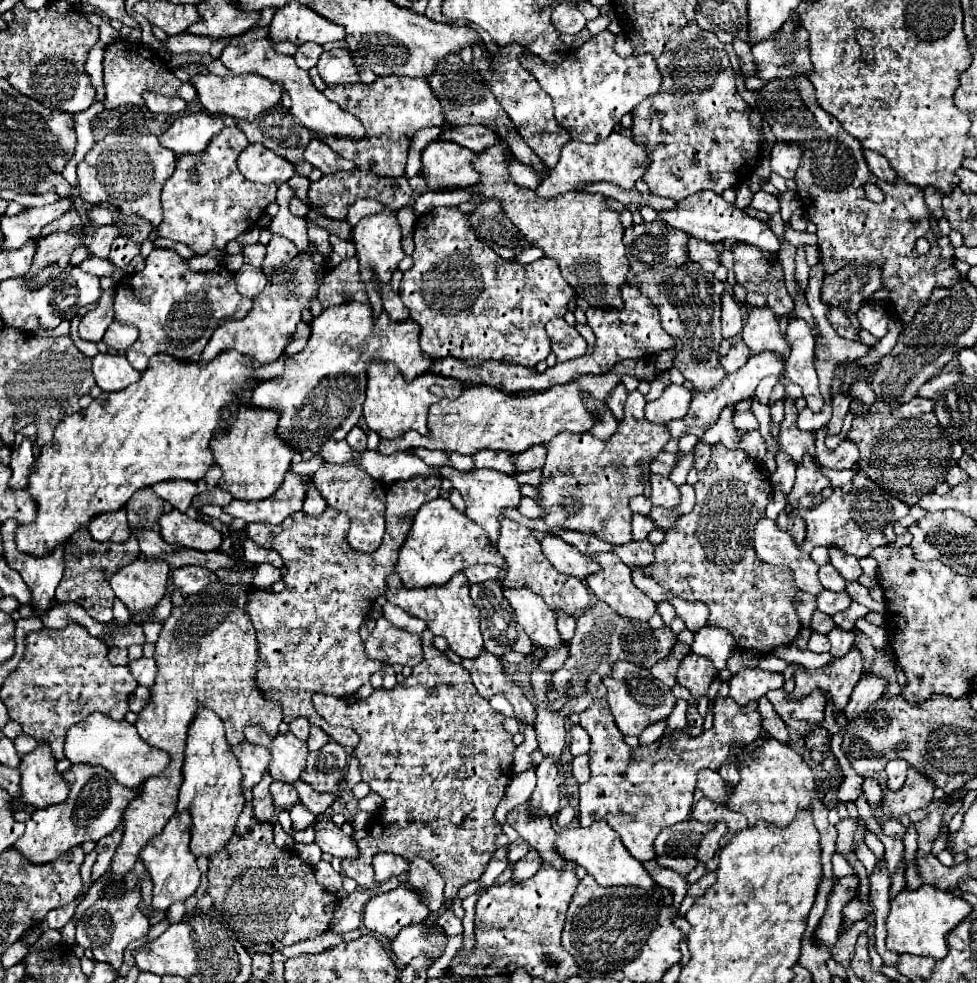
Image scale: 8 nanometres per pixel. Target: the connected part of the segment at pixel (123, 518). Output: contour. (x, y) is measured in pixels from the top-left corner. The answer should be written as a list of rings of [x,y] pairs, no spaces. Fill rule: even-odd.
[[[125,510],[99,514],[89,524],[89,534],[95,542],[125,542],[129,538],[129,524]]]

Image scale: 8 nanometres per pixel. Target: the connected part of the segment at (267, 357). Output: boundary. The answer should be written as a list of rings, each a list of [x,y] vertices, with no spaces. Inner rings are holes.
[[[309,250],[305,254],[295,256],[289,266],[283,272],[275,274],[271,282],[263,288],[263,292],[253,298],[253,308],[243,320],[227,320],[215,330],[201,354],[201,362],[207,364],[225,350],[237,350],[239,354],[249,356],[255,368],[275,362],[281,356],[283,348],[291,342],[295,326],[301,320],[301,310],[309,306],[309,300],[317,294],[321,282],[323,278],[315,276]]]

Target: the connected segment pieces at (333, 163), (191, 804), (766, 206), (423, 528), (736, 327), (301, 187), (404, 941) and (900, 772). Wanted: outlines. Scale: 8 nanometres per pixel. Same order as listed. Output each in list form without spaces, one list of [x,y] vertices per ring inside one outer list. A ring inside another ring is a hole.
[[[313,138],[305,150],[305,160],[319,168],[323,174],[335,174],[339,170],[353,170],[355,164],[351,160],[345,160],[335,150],[331,150],[325,142]]]
[[[199,708],[187,732],[187,748],[183,762],[183,784],[179,788],[179,804],[177,812],[189,812],[193,818],[191,830],[191,852],[197,854],[213,854],[213,850],[221,850],[225,842],[233,836],[235,822],[243,810],[245,798],[241,790],[241,768],[231,752],[223,722],[209,708]]]
[[[757,192],[755,196],[753,196],[753,202],[751,202],[751,206],[755,208],[755,210],[763,210],[763,212],[769,212],[769,214],[775,214],[775,212],[779,212],[779,200],[775,198],[775,196],[771,196],[771,194],[767,194],[767,192]]]
[[[435,498],[421,506],[421,510],[417,512],[417,518],[413,520],[411,532],[405,540],[405,546],[399,552],[395,572],[403,578],[403,584],[407,588],[424,588],[443,585],[451,580],[453,574],[475,564],[503,566],[505,560],[489,544],[487,532],[481,526],[471,522],[447,498]]]
[[[723,292],[721,296],[721,326],[723,326],[723,338],[737,338],[743,330],[743,316],[729,292]]]
[[[295,174],[295,178],[289,180],[287,184],[295,190],[295,196],[297,196],[301,202],[305,202],[307,206],[311,206],[311,204],[307,202],[307,200],[309,200],[309,198],[307,198],[307,190],[309,190],[309,184],[311,184],[307,176],[299,176],[299,174]]]
[[[417,924],[417,926],[407,926],[405,930],[401,930],[401,934],[397,934],[397,938],[391,942],[389,948],[393,956],[397,958],[397,962],[405,966],[405,962],[421,954],[421,950],[429,950],[429,954],[437,954],[439,958],[445,950],[445,944],[447,944],[447,936],[445,938],[425,938],[421,924]]]
[[[891,760],[885,768],[887,772],[887,788],[889,790],[901,790],[903,782],[905,782],[905,772],[907,772],[909,764],[905,764],[903,760]]]

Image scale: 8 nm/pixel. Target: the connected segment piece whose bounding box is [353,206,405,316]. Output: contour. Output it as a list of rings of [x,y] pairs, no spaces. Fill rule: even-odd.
[[[385,206],[385,210],[377,212],[373,216],[361,218],[359,224],[353,228],[353,242],[355,242],[355,248],[357,248],[357,260],[359,260],[361,278],[363,278],[363,284],[367,288],[367,294],[369,294],[369,304],[373,306],[375,316],[379,316],[381,310],[383,310],[379,288],[383,284],[389,284],[393,270],[397,268],[397,264],[405,256],[405,252],[401,248],[401,226],[397,222],[397,212],[393,212],[391,208]],[[373,276],[377,278],[377,282],[371,280]]]

